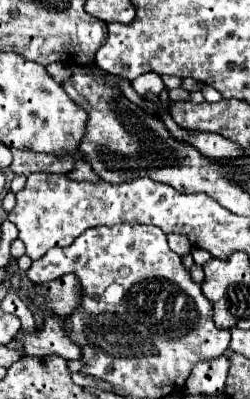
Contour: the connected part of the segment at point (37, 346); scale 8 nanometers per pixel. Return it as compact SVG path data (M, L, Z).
M46 316L44 328L36 332L18 332L18 342L24 344L26 356L62 356L66 360L78 360L80 348L70 340L66 320L62 316Z

